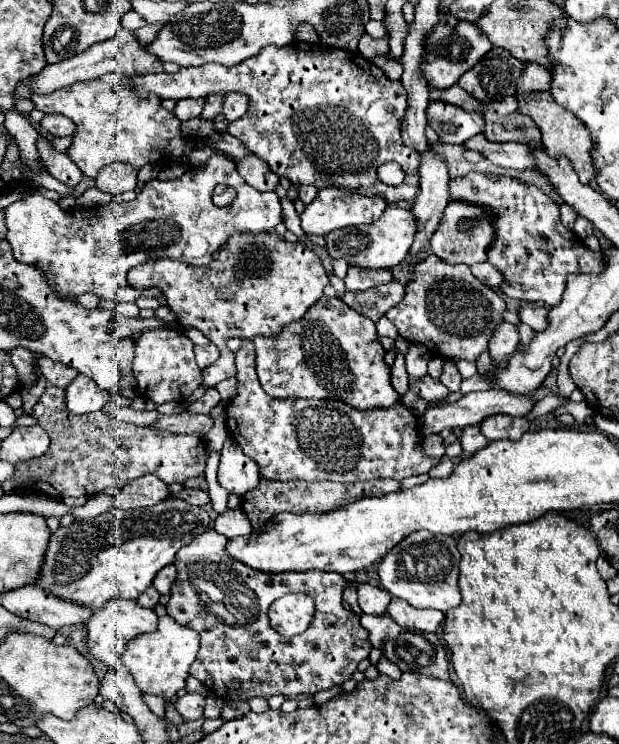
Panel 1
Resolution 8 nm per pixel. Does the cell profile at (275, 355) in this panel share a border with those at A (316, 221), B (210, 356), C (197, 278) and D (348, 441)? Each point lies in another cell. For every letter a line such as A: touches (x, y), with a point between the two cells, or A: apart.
A: apart
B: apart
C: touches (288, 323)
D: touches (308, 398)

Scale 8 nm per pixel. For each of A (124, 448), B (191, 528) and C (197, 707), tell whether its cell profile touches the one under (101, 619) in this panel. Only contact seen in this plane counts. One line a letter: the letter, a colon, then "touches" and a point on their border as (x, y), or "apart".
A: apart
B: touches (115, 597)
C: apart

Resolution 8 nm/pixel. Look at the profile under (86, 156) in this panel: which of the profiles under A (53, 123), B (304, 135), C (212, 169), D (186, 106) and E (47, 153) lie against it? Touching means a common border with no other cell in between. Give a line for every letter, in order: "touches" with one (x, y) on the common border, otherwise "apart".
A: touches (65, 117)
B: touches (137, 91)
C: touches (206, 161)
D: touches (176, 117)
E: touches (75, 163)

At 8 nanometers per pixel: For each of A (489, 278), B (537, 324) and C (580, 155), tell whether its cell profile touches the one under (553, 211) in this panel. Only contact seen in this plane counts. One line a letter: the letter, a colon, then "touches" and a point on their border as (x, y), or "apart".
A: touches (498, 270)
B: touches (529, 302)
C: apart

